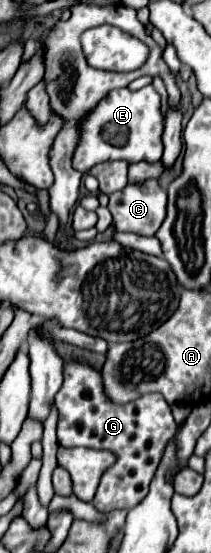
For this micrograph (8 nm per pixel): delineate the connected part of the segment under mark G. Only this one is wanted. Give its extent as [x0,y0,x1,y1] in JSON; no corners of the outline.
[54,360,178,514]

